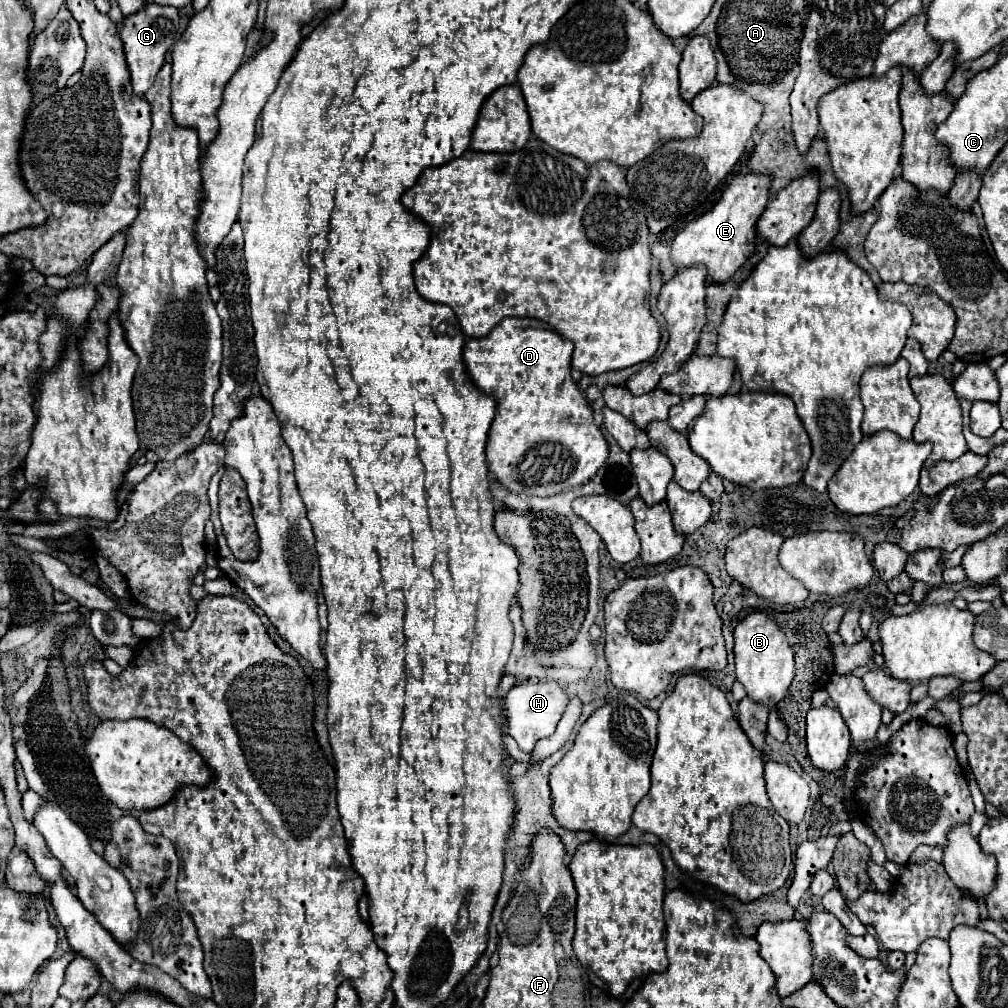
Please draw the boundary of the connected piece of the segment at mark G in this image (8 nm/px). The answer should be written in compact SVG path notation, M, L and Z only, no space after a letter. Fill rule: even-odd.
M150 3L140 13L128 15L124 19L120 37L124 41L124 53L126 53L126 61L128 61L130 75L132 75L132 87L138 95L144 95L152 87L156 73L164 65L166 51L178 41L180 33L182 33L180 13L176 7L160 7L156 3Z

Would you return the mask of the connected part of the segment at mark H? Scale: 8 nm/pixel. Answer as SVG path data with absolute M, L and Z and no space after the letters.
M520 681L508 691L504 701L506 701L506 717L508 717L506 727L504 727L506 733L516 739L516 743L520 745L522 751L530 753L534 749L536 741L550 737L554 733L554 729L556 729L566 705L568 705L568 695L554 681L546 681L546 683Z

